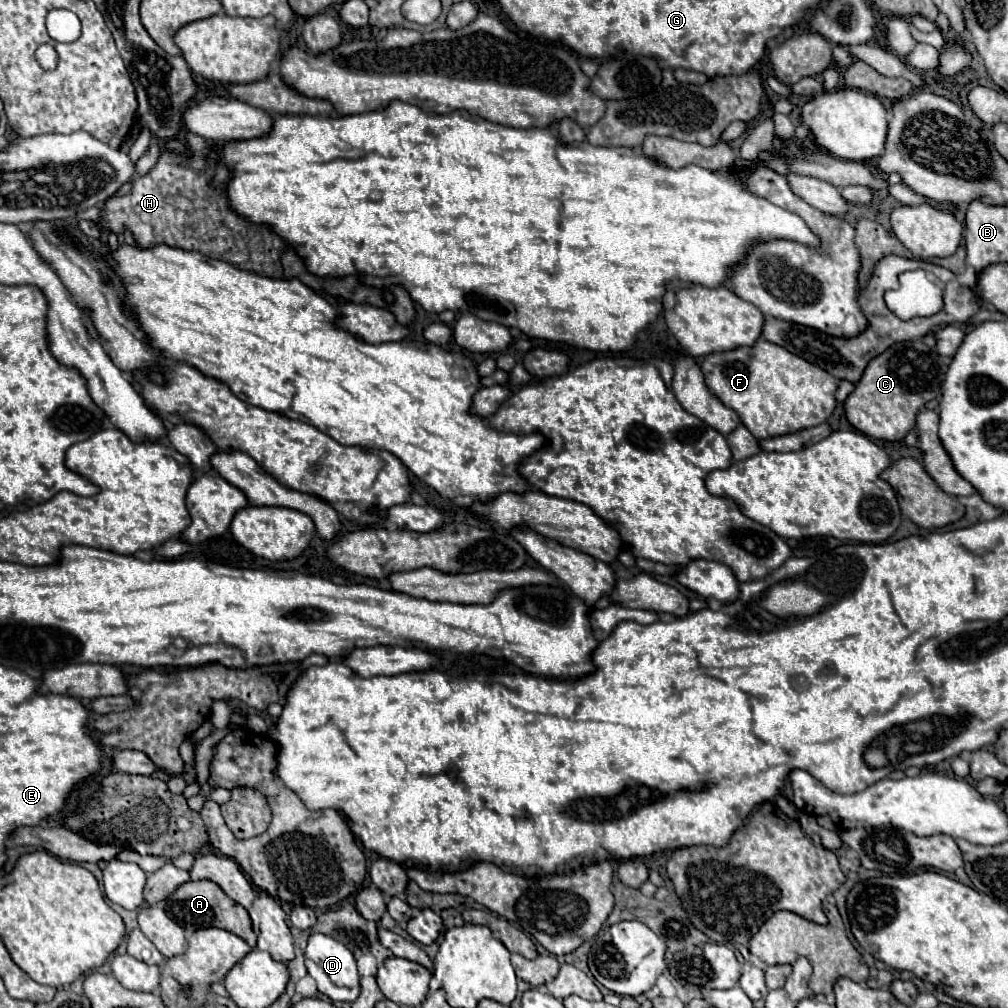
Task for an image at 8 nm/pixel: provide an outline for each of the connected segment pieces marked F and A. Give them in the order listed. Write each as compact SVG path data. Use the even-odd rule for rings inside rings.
M759 338L753 346L705 356L701 370L711 394L715 394L727 408L735 410L745 428L759 440L819 426L827 422L837 404L837 378L763 338Z
M199 880L199 882L185 882L181 884L167 900L165 900L165 912L167 916L171 916L171 920L175 920L181 928L185 930L199 930L199 928L209 928L209 926L215 926L215 928L223 928L223 930L229 930L233 934L237 934L239 938L243 938L251 948L255 948L255 932L251 928L251 918L247 914L247 910L233 902L215 882L211 880Z

